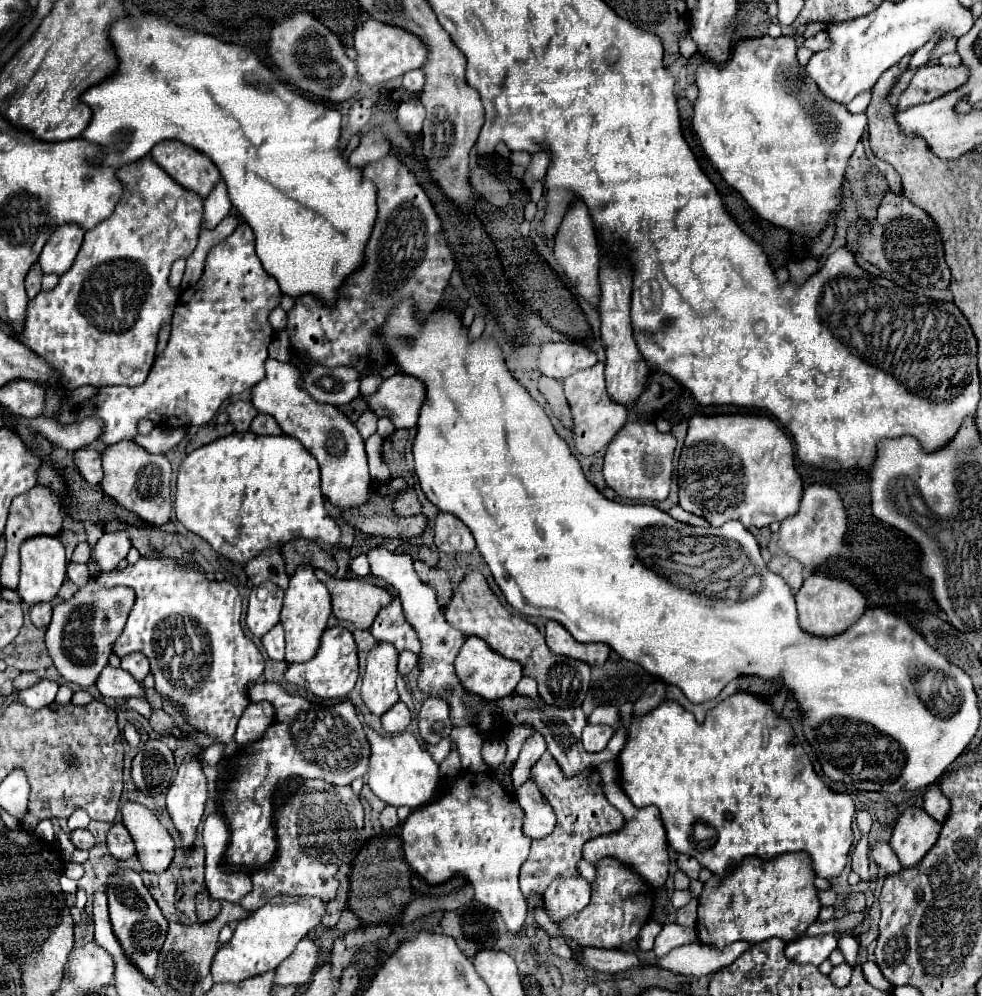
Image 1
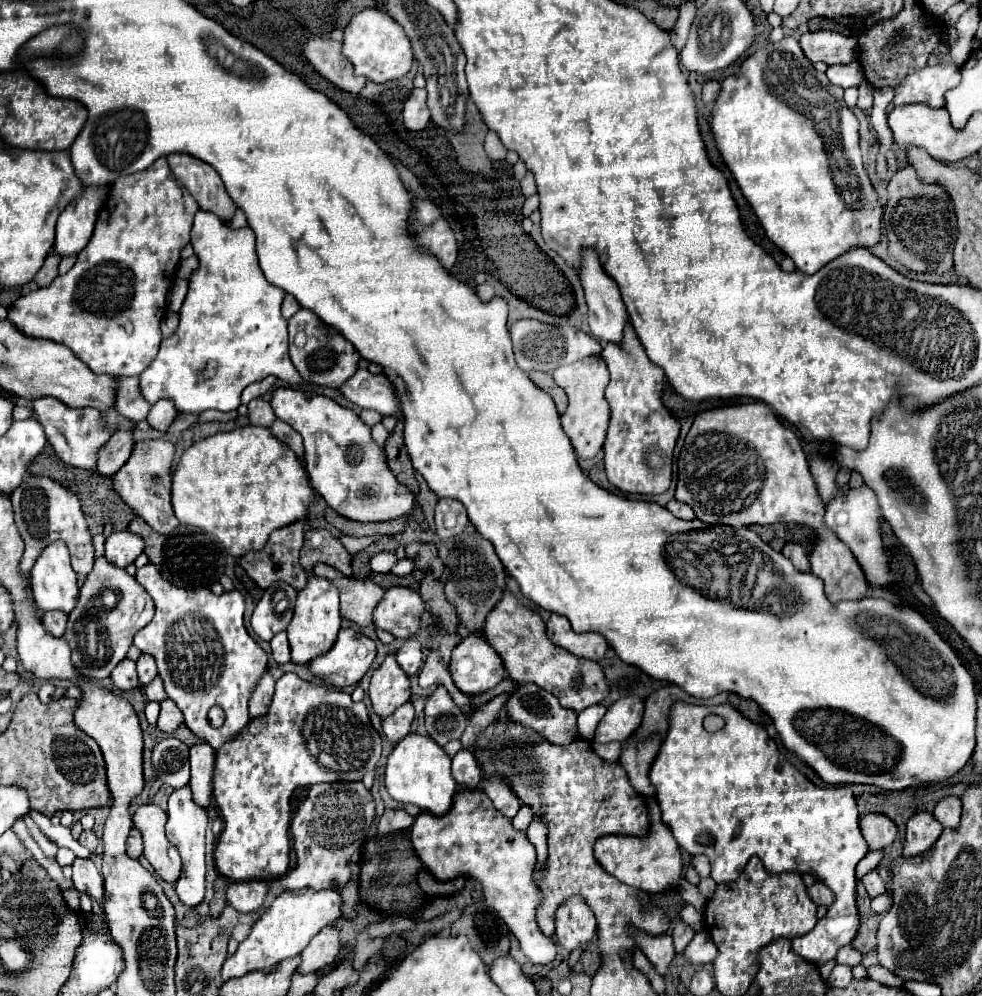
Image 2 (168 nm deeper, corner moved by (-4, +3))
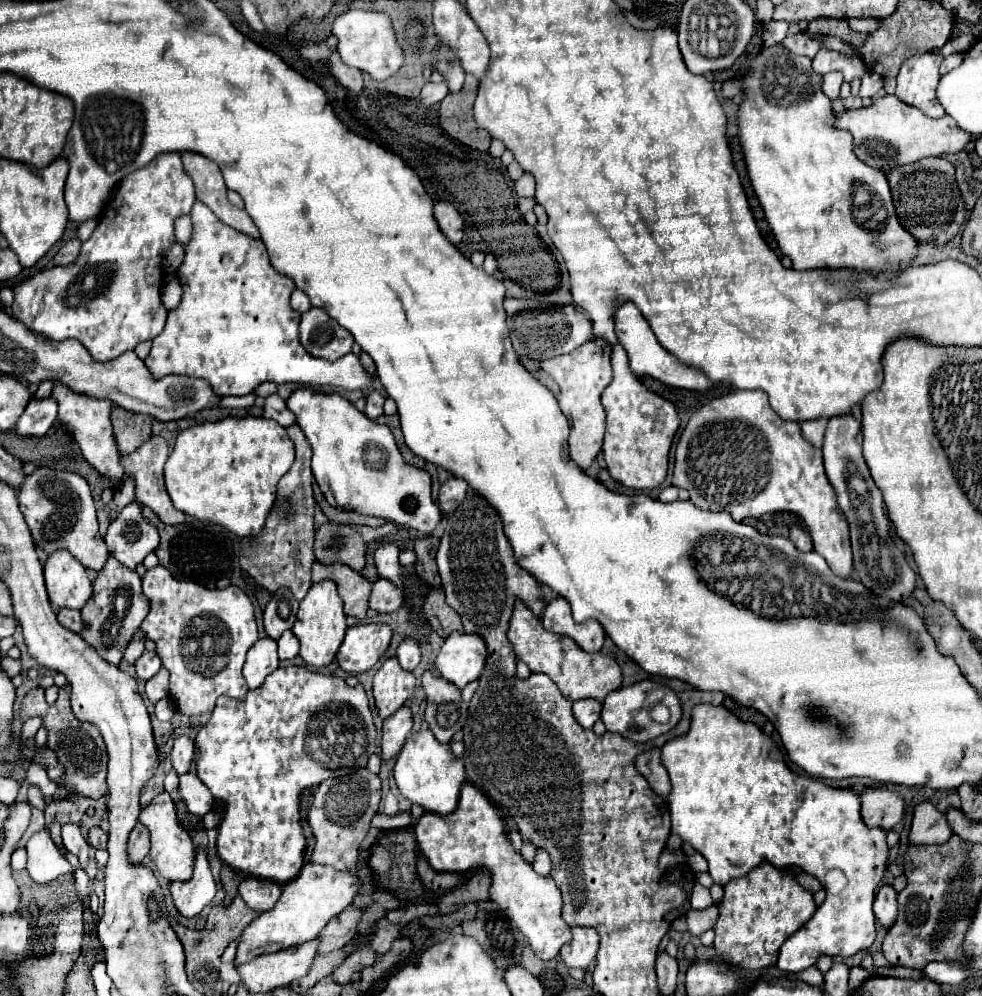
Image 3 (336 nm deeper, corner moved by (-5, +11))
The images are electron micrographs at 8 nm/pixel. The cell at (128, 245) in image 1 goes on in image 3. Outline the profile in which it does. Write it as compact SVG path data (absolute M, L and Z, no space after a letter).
M177 152L159 154L143 170L135 170L135 174L129 174L119 182L113 200L109 200L103 208L95 232L87 242L83 242L73 264L49 268L13 288L15 300L11 314L35 334L45 334L55 340L79 340L99 362L109 362L127 350L135 350L137 344L153 340L161 334L167 318L167 308L161 302L165 250L175 244L175 220L187 216L193 204L195 190L191 178L183 170L181 156Z

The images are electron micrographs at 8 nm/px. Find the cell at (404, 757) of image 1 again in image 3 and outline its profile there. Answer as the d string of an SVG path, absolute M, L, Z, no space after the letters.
M419 730L411 734L397 756L395 768L395 782L399 792L415 804L421 804L427 812L435 814L451 814L459 802L459 790L465 782L465 768L463 762L453 756L449 744L441 744L431 730Z

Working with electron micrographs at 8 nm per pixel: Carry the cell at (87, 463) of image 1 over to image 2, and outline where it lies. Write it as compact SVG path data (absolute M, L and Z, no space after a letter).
M132 430L114 432L112 438L102 446L102 450L98 454L98 472L104 476L116 474L116 470L122 464L126 464L126 460L130 458L134 444L136 444L136 440L134 440Z

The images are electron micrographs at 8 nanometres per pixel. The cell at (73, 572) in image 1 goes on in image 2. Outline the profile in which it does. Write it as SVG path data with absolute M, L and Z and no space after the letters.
M26 476L22 480L22 486L18 486L18 490L14 490L14 494L10 494L10 500L14 506L16 526L24 538L24 544L26 544L26 550L24 550L24 556L20 562L22 574L28 576L38 554L50 542L56 542L56 540L64 540L66 546L70 548L74 572L76 574L90 574L90 570L94 566L92 534L90 534L88 522L84 518L80 500L72 490L64 488L62 484L58 484L46 476Z

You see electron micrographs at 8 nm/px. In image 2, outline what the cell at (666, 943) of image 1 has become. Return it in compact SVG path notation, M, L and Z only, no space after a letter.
M634 932L634 940L638 942L638 948L644 952L644 956L654 964L658 974L666 974L666 968L670 966L674 958L674 946L672 938L668 934L664 936L648 936L644 932Z

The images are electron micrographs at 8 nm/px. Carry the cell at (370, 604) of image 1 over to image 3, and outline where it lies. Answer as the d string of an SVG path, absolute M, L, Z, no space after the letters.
M315 562L313 564L313 582L325 580L325 578L333 580L337 584L339 596L345 602L345 614L363 620L367 616L367 608L369 608L367 602L369 602L369 594L371 594L371 582L345 564Z

